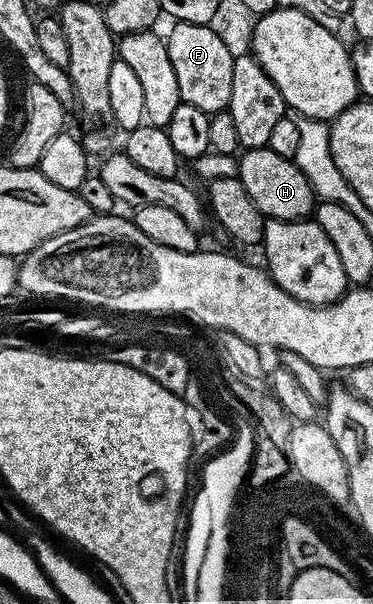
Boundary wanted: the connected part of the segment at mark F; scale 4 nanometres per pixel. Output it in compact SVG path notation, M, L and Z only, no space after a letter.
M175 22L170 35L165 36L168 57L172 57L172 70L180 84L182 102L194 105L207 113L229 108L232 97L232 65L234 57L228 53L221 37L205 23Z

